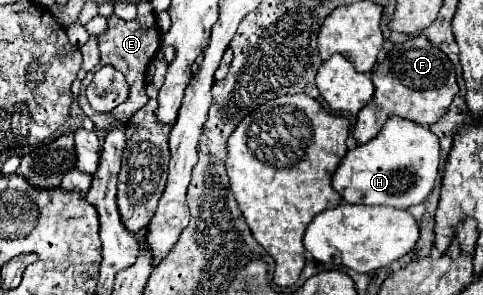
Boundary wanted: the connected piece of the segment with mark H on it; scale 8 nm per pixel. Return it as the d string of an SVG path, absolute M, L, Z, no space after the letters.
M392 117L380 129L380 133L364 145L350 149L334 171L332 185L348 203L364 203L364 205L388 205L396 209L408 209L422 203L434 189L440 167L440 139L430 133L428 125L416 125L402 117Z

